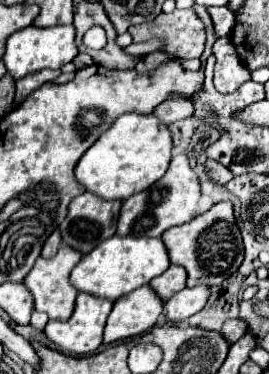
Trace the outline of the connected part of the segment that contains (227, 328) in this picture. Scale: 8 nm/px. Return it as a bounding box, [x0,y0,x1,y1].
[221,318,249,344]

